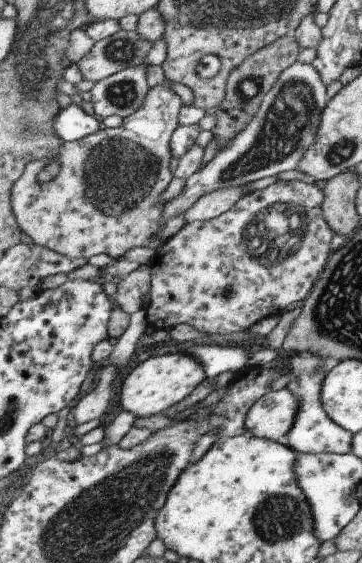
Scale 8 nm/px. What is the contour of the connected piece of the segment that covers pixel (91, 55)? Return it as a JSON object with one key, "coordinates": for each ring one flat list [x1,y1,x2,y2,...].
{"coordinates":[[121,30,117,34,95,42,93,48,77,62,83,79,92,80,95,84,127,67,140,67,147,60,154,42,142,37,139,31]]}

